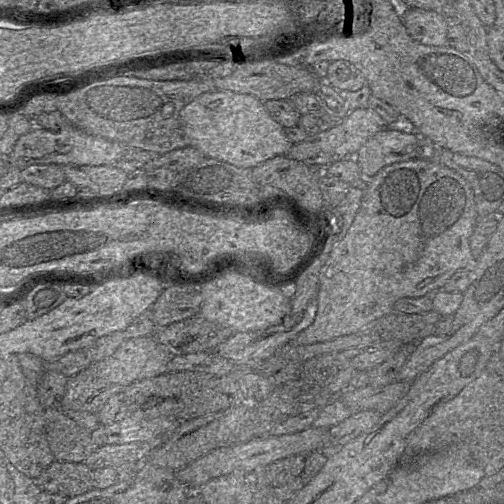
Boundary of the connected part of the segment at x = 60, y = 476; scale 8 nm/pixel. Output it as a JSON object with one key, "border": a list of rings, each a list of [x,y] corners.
{"border":[[[55,460],[36,481],[45,492],[71,498],[94,488],[95,471],[85,463]]]}

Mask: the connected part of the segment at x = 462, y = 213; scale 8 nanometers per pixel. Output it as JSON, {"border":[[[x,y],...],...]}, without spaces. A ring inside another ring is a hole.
{"border":[[[421,158],[382,168],[368,179],[350,228],[333,246],[320,269],[317,313],[313,323],[292,343],[309,345],[356,333],[394,311],[394,304],[400,298],[422,297],[442,289],[455,272],[473,264],[470,238],[477,219],[473,190],[456,171]]]}

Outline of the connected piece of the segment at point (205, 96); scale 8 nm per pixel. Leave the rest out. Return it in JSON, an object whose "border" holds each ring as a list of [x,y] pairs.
{"border":[[[211,89],[199,95],[180,111],[180,123],[188,138],[188,146],[201,150],[205,157],[241,168],[254,168],[273,157],[287,155],[293,145],[284,133],[284,128],[271,117],[264,102],[251,94],[231,90]]]}

